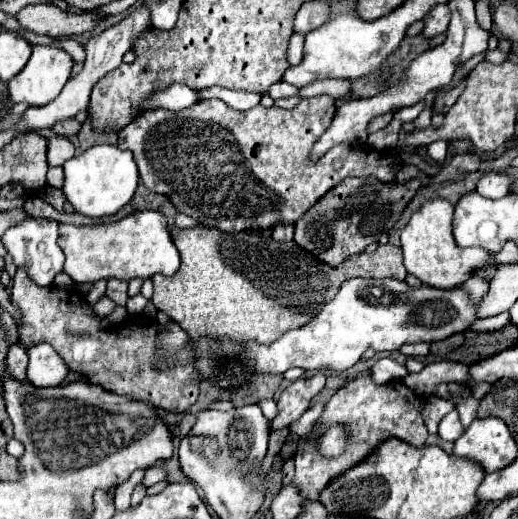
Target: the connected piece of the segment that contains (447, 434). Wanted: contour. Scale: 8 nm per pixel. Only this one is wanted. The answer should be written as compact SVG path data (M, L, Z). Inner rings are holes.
M456 410L448 412L438 424L438 434L442 436L442 440L454 442L458 438L458 434L462 434L462 432L464 432L464 428L462 428L462 424L458 420L458 412Z

